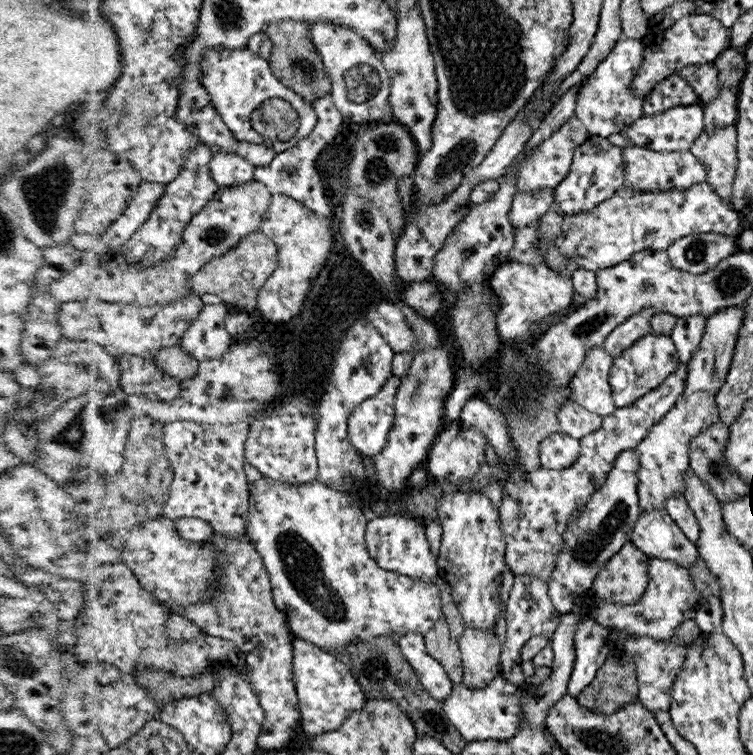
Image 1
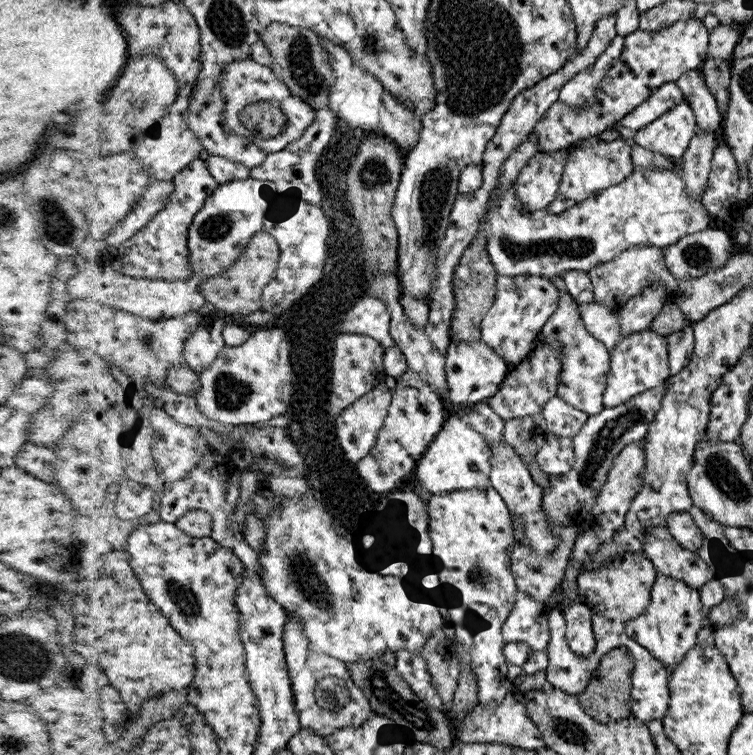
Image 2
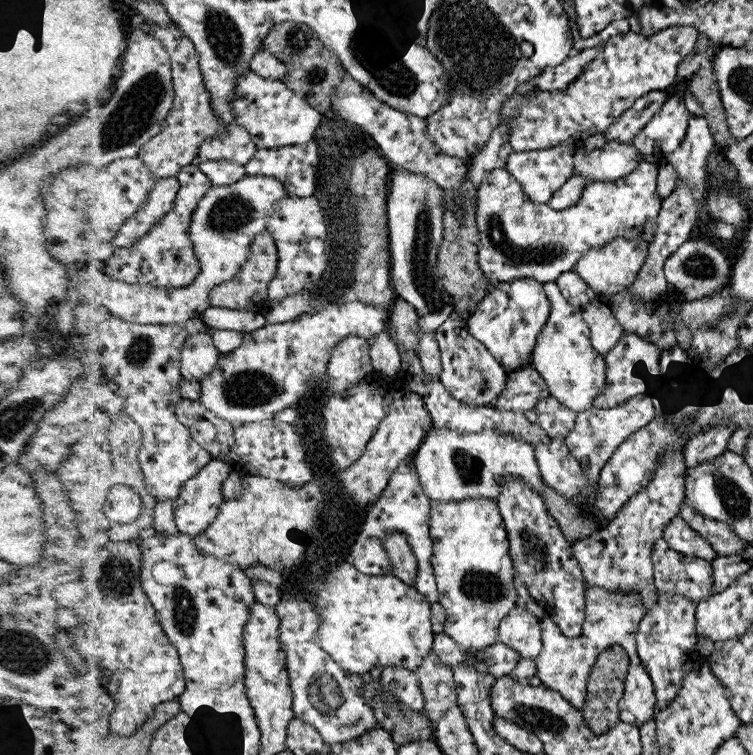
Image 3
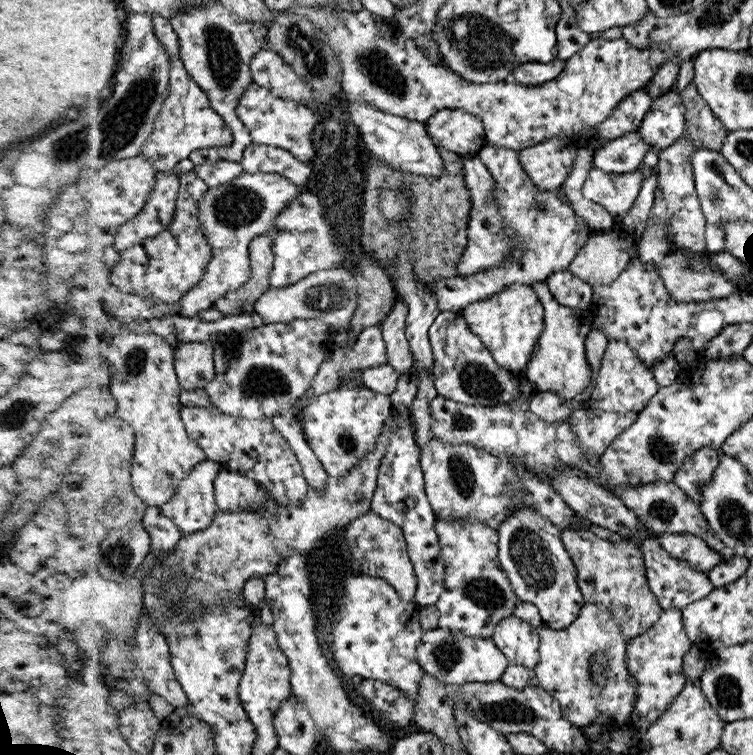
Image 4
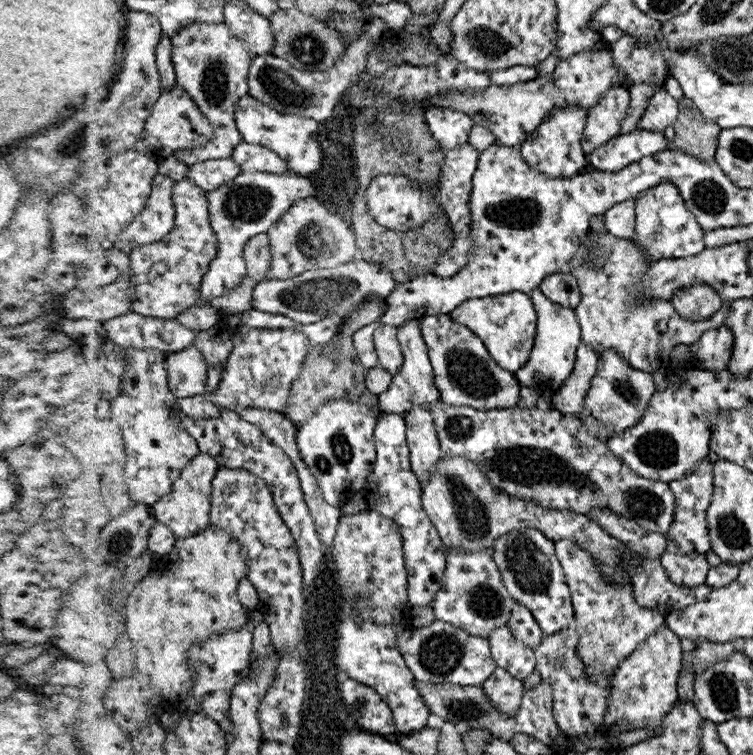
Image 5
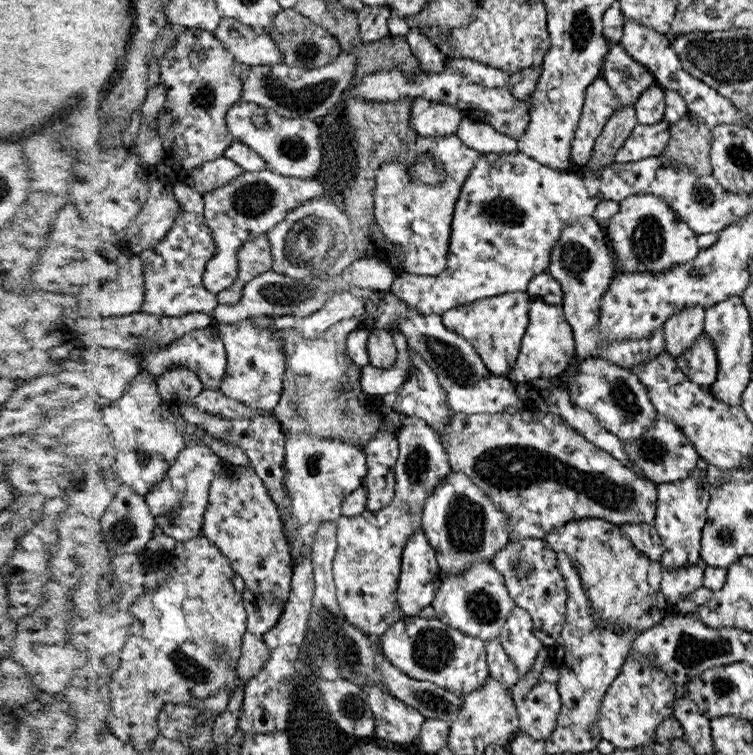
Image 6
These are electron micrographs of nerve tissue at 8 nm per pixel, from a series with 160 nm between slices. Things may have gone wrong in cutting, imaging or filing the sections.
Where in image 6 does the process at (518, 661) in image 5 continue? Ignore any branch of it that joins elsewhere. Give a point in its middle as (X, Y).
(503, 669)

